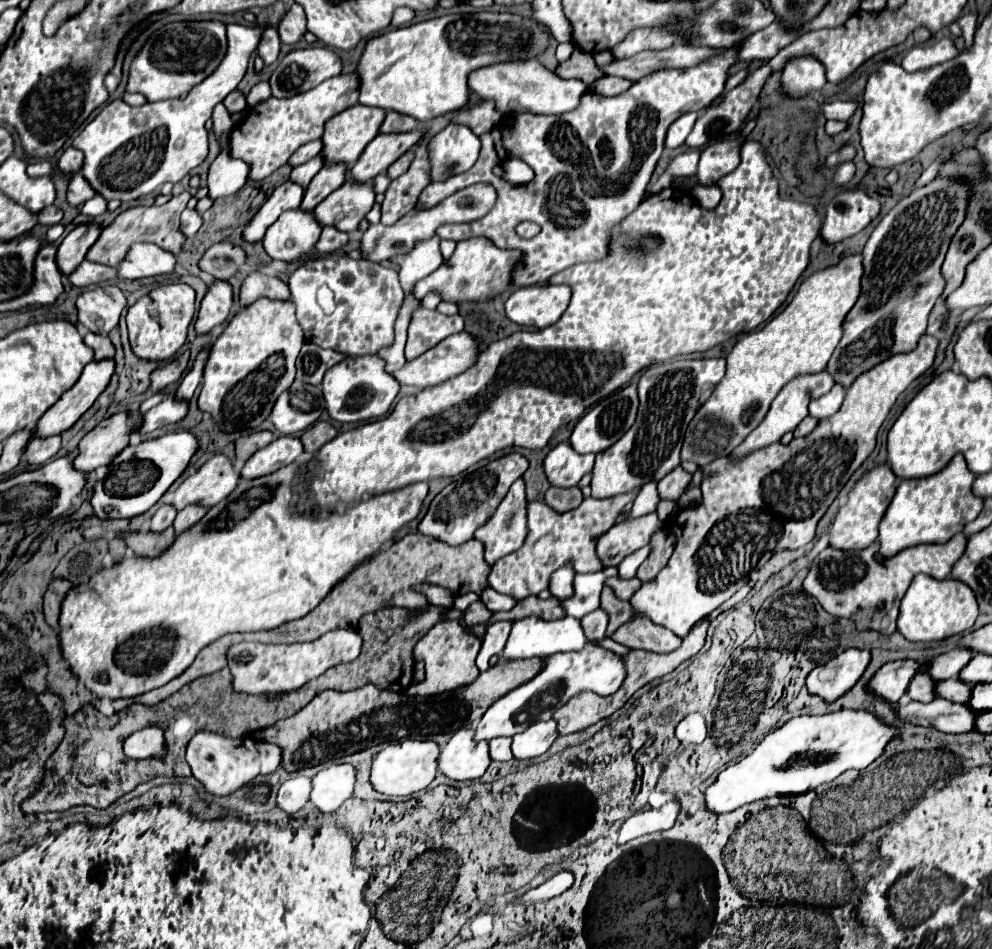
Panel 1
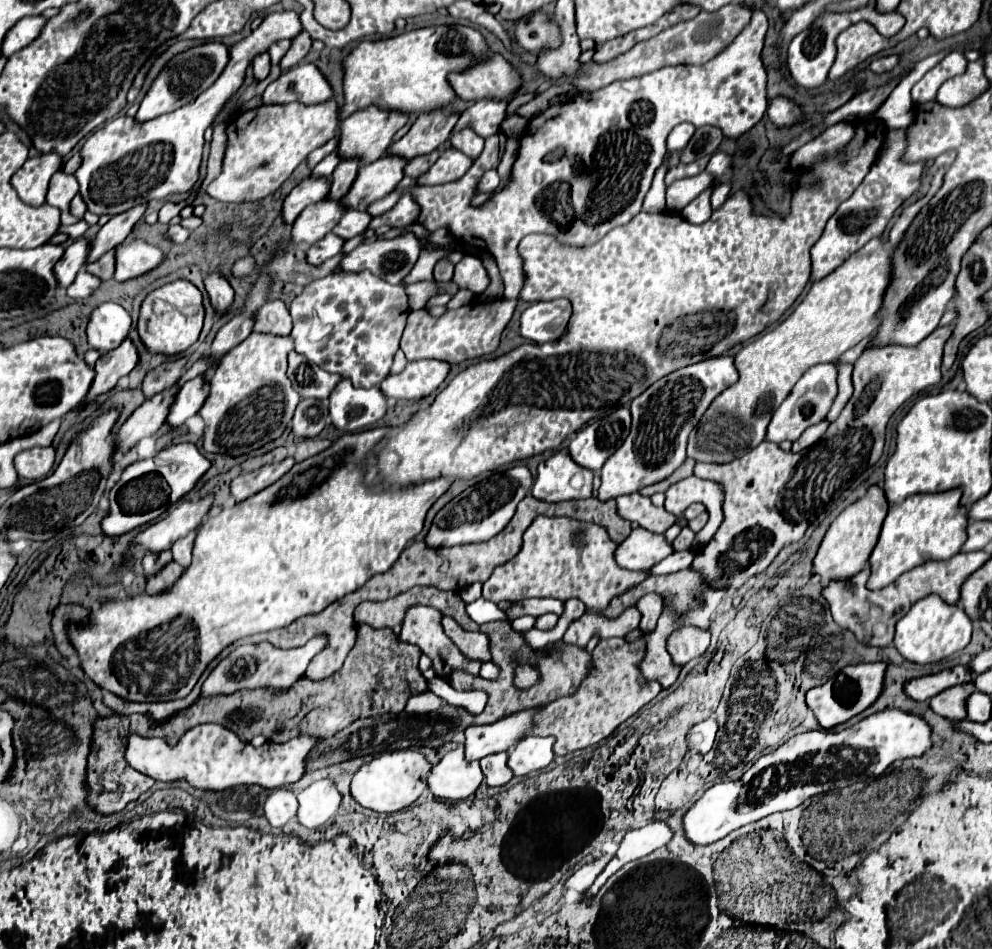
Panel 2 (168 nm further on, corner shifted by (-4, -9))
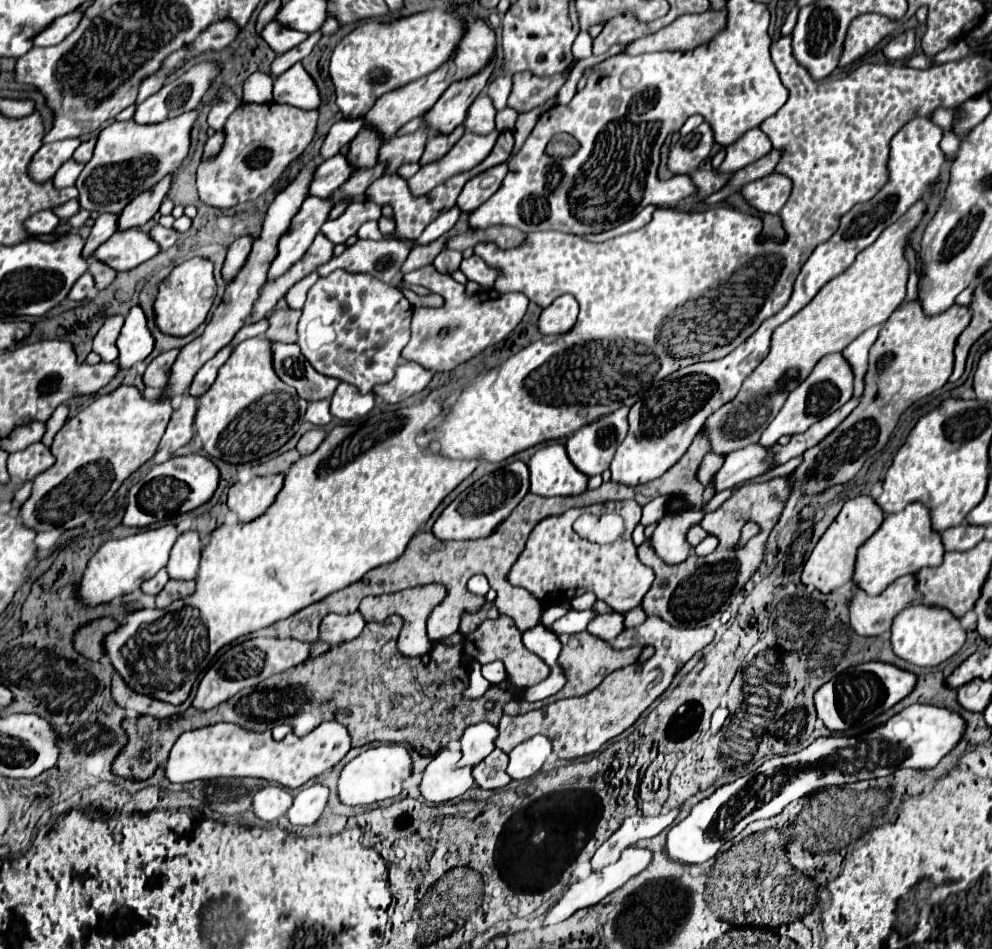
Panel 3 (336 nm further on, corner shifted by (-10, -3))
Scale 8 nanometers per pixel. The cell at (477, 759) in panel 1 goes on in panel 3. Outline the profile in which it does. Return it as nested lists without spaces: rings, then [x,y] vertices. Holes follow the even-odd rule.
[[[444,747],[440,749],[422,773],[420,795],[434,805],[458,801],[472,785],[472,767],[458,767],[460,749]]]

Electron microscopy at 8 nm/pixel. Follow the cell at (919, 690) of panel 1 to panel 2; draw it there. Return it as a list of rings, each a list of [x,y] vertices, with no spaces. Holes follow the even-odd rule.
[[[954,685],[944,689],[934,699],[930,699],[930,709],[946,719],[964,719],[966,717],[966,697],[974,691],[972,685]]]

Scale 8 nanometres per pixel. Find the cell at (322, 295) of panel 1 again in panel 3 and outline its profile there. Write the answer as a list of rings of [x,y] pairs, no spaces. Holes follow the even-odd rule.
[[[334,271],[328,277],[318,279],[308,291],[308,299],[298,323],[298,345],[318,373],[344,383],[352,383],[360,393],[370,393],[374,385],[386,383],[394,377],[400,351],[410,339],[410,317],[412,305],[402,295],[402,291],[372,279],[370,275]]]

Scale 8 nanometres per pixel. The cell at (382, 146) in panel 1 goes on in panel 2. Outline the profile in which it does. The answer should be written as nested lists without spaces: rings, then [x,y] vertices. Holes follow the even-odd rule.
[[[450,109],[422,113],[416,119],[416,123],[412,125],[412,129],[400,141],[394,141],[386,149],[386,155],[388,157],[398,155],[398,157],[410,161],[412,157],[432,153],[450,137],[456,121],[458,121],[458,113],[454,113]]]

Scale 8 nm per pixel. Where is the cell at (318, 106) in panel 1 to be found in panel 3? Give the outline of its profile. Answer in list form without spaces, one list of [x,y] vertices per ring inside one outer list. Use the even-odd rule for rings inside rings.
[[[242,103],[224,123],[224,145],[218,155],[202,159],[196,171],[200,201],[210,207],[230,209],[268,191],[282,171],[308,147],[314,137],[318,111],[304,111],[278,103]]]

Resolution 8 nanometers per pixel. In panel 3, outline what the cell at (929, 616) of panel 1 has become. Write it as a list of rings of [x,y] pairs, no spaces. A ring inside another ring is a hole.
[[[906,607],[900,611],[892,623],[892,651],[918,667],[936,667],[948,657],[952,657],[966,641],[966,631],[960,627],[960,621],[950,615],[950,611],[940,607]]]

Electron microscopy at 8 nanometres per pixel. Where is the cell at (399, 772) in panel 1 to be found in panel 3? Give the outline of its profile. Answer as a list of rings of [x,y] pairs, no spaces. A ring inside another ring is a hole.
[[[380,745],[350,759],[338,775],[338,799],[344,805],[372,805],[394,799],[402,791],[402,781],[410,775],[410,753],[402,745]]]

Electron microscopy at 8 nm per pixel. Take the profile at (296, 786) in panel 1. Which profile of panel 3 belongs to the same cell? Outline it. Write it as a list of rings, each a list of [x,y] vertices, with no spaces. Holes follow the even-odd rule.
[[[278,785],[262,787],[252,801],[254,815],[262,821],[274,821],[282,817],[290,805],[292,805],[292,793],[288,793]]]

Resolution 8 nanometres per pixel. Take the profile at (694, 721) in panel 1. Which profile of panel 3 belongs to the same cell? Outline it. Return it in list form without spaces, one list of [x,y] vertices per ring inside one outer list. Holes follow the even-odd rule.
[[[718,707],[718,709],[714,711],[714,715],[712,715],[712,727],[710,727],[710,733],[718,733],[720,727],[724,725],[726,717],[728,717],[728,709],[726,709],[726,707]]]

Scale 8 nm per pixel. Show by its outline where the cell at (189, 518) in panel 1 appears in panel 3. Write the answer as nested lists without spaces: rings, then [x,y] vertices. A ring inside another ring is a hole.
[[[188,531],[182,533],[172,551],[170,551],[170,559],[166,563],[166,571],[170,575],[170,579],[196,579],[198,573],[198,563],[200,563],[200,553],[202,553],[202,543],[196,531]]]

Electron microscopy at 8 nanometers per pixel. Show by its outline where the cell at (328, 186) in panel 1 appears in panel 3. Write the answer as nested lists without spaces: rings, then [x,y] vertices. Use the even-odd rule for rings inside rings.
[[[362,127],[362,131],[356,135],[356,139],[350,143],[348,151],[348,161],[360,169],[360,167],[372,167],[378,163],[378,149],[384,143],[376,131],[370,127]]]

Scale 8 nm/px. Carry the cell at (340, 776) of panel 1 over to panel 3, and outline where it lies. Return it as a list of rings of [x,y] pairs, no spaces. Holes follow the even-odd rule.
[[[310,785],[300,789],[294,795],[292,807],[286,811],[286,817],[292,825],[312,825],[322,815],[328,801],[328,789],[324,785]]]

